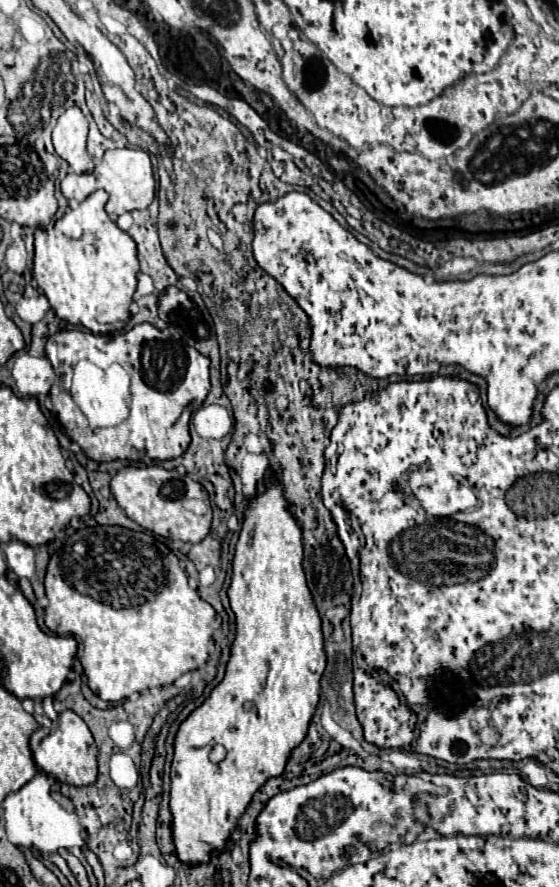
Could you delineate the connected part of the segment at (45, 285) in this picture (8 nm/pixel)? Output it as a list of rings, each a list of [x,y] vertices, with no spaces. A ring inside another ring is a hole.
[[[95,191],[79,207],[67,209],[53,227],[39,227],[35,231],[33,277],[39,289],[43,289],[59,319],[93,333],[113,333],[125,327],[131,317],[129,305],[139,273],[137,247],[105,213],[107,199],[105,191]]]

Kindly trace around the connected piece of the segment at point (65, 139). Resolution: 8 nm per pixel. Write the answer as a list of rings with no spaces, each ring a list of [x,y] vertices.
[[[79,107],[67,109],[53,129],[53,147],[57,155],[79,175],[93,171],[93,161],[85,149],[87,129],[87,119]]]

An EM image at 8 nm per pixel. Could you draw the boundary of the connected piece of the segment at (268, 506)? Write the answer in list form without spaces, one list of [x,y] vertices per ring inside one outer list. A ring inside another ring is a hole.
[[[275,477],[265,483],[265,493],[257,495],[245,509],[243,529],[239,533],[233,577],[227,591],[231,609],[237,617],[237,635],[231,645],[231,659],[223,681],[211,695],[181,723],[171,761],[171,799],[169,811],[173,817],[173,845],[183,865],[203,865],[227,851],[227,841],[237,833],[237,823],[247,811],[253,795],[269,779],[279,777],[291,757],[291,751],[305,739],[311,717],[319,703],[319,679],[325,669],[325,651],[321,635],[321,619],[307,589],[301,567],[303,545],[301,529],[289,513],[289,503]],[[221,743],[227,749],[227,759],[213,763],[209,753],[213,745]]]

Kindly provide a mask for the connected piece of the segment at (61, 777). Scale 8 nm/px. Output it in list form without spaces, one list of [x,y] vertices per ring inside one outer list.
[[[63,711],[55,725],[39,727],[31,735],[29,745],[31,745],[35,765],[41,771],[45,771],[47,775],[55,777],[57,781],[75,785],[75,787],[87,787],[87,785],[95,783],[95,779],[97,779],[97,747],[95,747],[89,727],[77,713]]]

